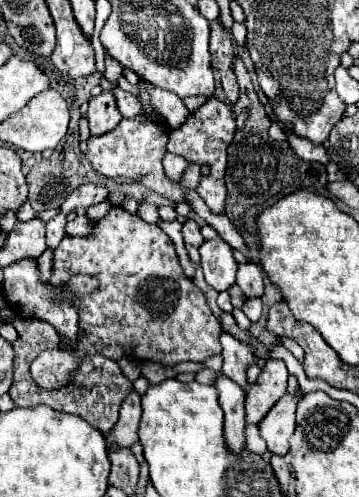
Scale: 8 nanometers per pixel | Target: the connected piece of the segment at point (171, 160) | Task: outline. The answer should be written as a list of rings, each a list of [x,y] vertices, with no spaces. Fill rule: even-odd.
[[[166,153],[166,155],[164,155],[164,171],[170,173],[170,179],[180,181],[182,173],[186,171],[186,167],[188,167],[188,161],[186,161],[184,157],[172,155],[172,153]]]

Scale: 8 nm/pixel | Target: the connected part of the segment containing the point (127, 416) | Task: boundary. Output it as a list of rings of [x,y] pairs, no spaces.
[[[132,391],[128,399],[124,399],[120,409],[120,419],[106,435],[106,445],[124,449],[138,441],[138,421],[140,421],[140,395]]]

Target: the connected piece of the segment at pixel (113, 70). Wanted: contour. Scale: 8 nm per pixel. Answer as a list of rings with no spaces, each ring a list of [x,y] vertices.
[[[106,53],[106,71],[104,71],[104,77],[108,81],[118,81],[122,75],[122,65],[116,63],[116,59],[112,59],[108,53]]]

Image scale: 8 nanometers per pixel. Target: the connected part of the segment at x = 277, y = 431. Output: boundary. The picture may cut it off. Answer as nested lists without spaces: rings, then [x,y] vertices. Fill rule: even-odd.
[[[286,393],[258,423],[260,437],[266,441],[268,451],[274,455],[288,453],[288,441],[296,427],[296,403],[300,397],[292,397]]]

